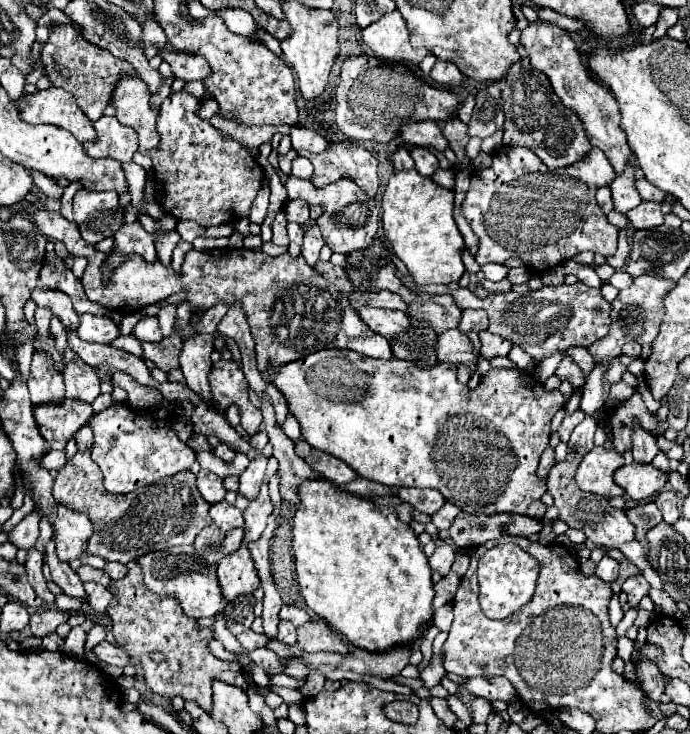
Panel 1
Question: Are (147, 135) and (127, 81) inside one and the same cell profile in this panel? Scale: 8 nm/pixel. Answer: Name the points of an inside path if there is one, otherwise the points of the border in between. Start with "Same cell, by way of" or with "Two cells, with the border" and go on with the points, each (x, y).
Same cell, by way of (141, 108)

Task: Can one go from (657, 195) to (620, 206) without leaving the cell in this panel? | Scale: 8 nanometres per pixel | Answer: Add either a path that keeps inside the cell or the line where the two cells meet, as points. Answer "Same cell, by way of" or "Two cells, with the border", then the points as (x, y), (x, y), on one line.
Two cells, with the border (638, 175), (636, 186), (643, 201)

